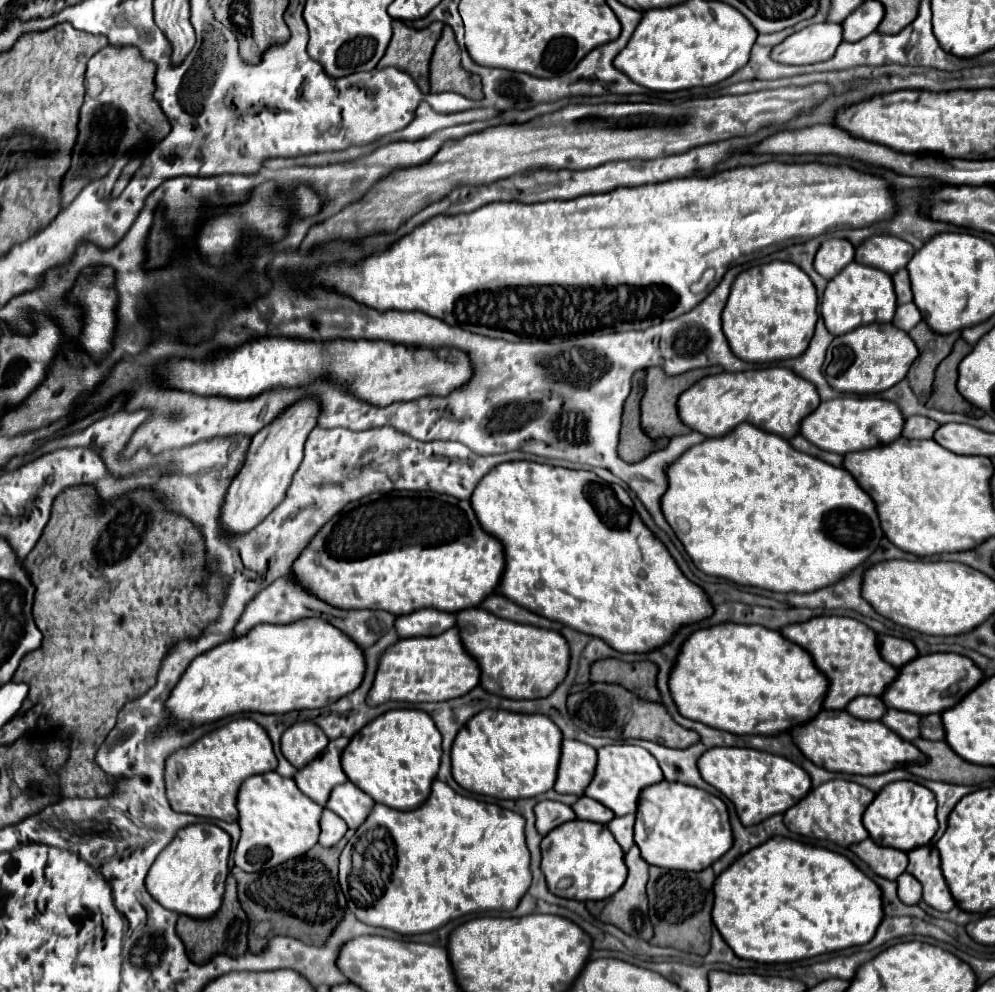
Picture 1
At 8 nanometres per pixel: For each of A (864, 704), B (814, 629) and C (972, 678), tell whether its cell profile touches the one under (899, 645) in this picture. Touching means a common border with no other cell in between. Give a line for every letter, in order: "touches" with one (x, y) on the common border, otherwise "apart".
A: apart
B: touches (882, 656)
C: touches (908, 661)

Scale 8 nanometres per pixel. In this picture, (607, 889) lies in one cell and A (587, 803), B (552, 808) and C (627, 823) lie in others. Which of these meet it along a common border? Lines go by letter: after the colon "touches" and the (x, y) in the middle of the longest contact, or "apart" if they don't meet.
A: touches (591, 821)
B: touches (559, 825)
C: touches (615, 839)

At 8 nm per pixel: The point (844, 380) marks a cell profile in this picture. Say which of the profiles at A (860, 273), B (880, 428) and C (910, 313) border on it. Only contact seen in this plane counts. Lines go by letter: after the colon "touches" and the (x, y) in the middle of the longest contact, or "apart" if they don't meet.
A: touches (862, 325)
B: touches (859, 395)
C: touches (899, 328)

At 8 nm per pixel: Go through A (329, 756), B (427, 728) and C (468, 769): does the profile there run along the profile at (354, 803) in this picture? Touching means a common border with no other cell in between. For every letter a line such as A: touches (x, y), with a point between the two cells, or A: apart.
A: touches (332, 790)
B: touches (360, 788)
C: apart

